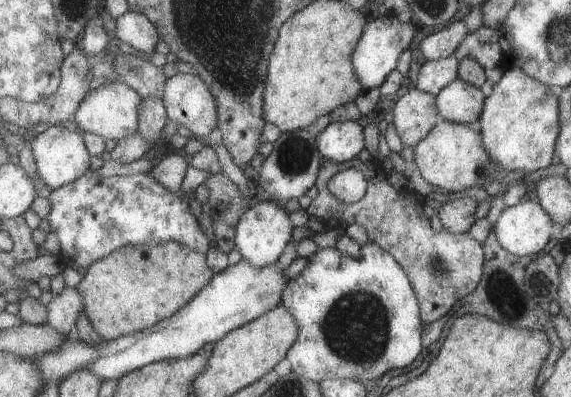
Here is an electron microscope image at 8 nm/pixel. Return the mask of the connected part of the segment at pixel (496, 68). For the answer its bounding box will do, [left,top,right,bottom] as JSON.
[452,24,502,74]

